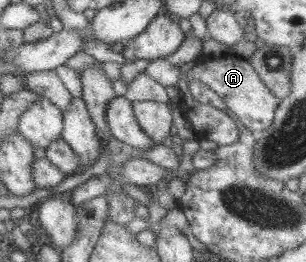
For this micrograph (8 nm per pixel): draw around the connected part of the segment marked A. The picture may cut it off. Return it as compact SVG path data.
M224 56L222 58L213 58L206 63L194 65L192 69L182 74L178 88L181 93L186 94L186 106L194 108L196 98L191 91L191 82L193 80L201 80L210 88L213 88L224 100L226 107L232 111L235 116L255 134L264 132L275 121L275 114L281 100L266 86L266 83L261 79L261 75L254 68L253 63L248 59L240 56L232 58Z

